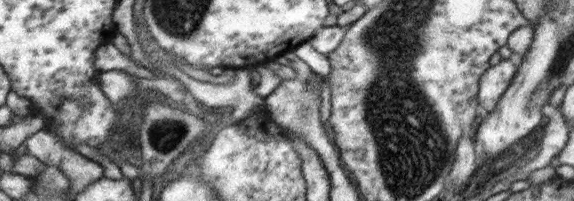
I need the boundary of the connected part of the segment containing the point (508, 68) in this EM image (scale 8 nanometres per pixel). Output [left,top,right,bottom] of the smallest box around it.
[477,59,518,110]

